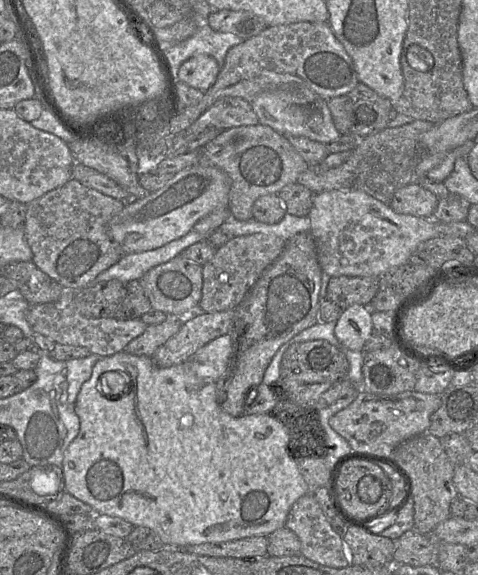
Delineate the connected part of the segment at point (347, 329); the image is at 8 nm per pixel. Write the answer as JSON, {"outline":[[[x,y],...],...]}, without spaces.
{"outline":[[[353,304],[343,310],[336,321],[335,336],[346,348],[363,351],[366,340],[373,332],[371,309]]]}

